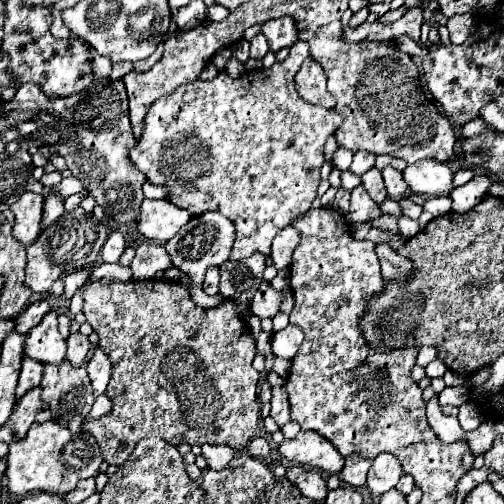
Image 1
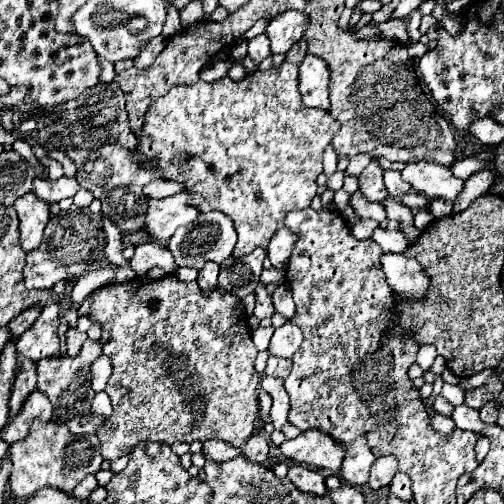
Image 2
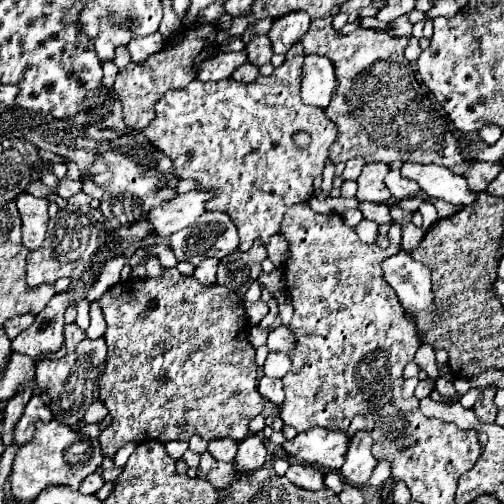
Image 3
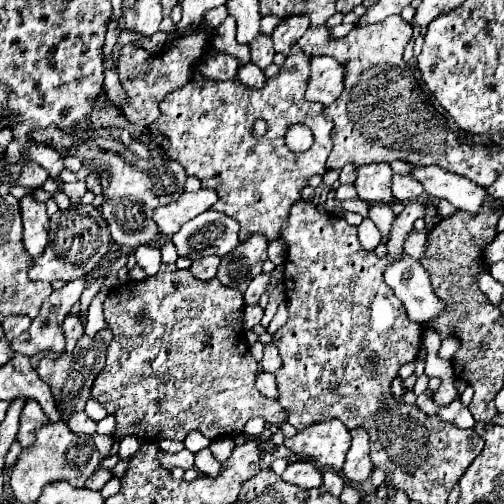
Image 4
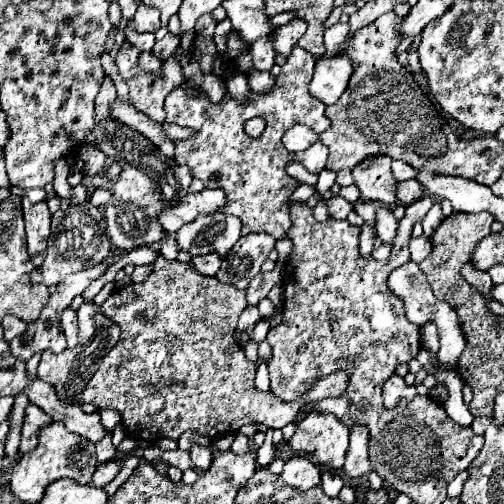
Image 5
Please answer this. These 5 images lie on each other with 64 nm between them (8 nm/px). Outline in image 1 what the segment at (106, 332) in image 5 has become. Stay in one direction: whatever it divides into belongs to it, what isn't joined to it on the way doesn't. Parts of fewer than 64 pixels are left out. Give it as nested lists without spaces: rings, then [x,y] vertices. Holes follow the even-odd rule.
[[[66,360],[62,364],[46,364],[44,366],[44,380],[42,380],[40,386],[42,386],[42,396],[40,398],[50,406],[52,420],[56,420],[58,424],[64,424],[72,432],[80,430],[80,424],[88,416],[88,412],[92,408],[92,402],[94,402],[90,378],[86,374],[86,366],[72,368],[72,364],[68,364]]]

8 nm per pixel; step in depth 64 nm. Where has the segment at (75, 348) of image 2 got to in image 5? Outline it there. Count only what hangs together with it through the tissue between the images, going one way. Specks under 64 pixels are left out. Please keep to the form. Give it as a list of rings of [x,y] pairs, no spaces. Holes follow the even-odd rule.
[[[66,308],[62,312],[62,328],[64,328],[64,336],[68,340],[68,348],[76,346],[76,336],[78,336],[78,322],[76,322],[76,312],[72,308]]]

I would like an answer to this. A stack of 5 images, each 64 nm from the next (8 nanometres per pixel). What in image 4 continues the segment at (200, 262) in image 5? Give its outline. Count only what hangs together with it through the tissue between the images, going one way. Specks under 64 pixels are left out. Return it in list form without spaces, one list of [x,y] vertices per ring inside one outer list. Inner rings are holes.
[[[206,256],[204,260],[196,260],[190,266],[190,272],[198,278],[198,280],[212,280],[216,278],[216,268],[220,264],[218,256]]]

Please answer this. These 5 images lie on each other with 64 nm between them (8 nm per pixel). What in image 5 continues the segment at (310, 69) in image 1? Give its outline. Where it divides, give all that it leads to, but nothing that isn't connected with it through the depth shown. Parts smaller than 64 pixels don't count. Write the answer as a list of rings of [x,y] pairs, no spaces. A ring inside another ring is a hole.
[[[344,56],[316,60],[314,76],[310,82],[312,98],[324,102],[326,106],[336,104],[344,94],[350,76],[352,76],[352,64]]]

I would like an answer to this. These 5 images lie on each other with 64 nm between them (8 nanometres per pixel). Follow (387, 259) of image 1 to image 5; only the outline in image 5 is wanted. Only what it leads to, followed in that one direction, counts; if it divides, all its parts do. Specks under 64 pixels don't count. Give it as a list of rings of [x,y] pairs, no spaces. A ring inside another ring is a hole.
[[[406,262],[400,268],[392,270],[388,274],[388,288],[404,302],[406,308],[406,316],[410,322],[434,322],[438,326],[438,334],[440,334],[440,350],[438,350],[438,358],[444,364],[454,366],[456,360],[460,358],[460,352],[464,350],[464,332],[460,332],[460,324],[456,318],[456,312],[452,312],[452,308],[448,304],[444,304],[442,300],[438,300],[432,294],[432,288],[424,276],[424,272],[420,270],[420,266],[416,262]]]

